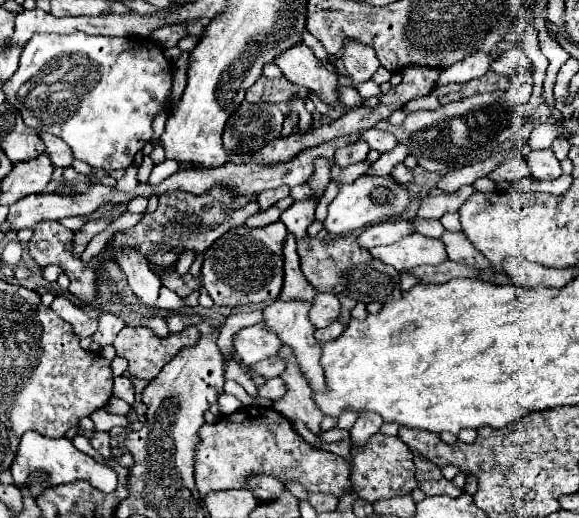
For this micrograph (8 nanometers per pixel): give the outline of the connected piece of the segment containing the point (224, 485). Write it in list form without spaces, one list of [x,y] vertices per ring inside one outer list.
[[[246,406],[230,416],[220,416],[214,424],[200,428],[200,438],[196,448],[196,486],[200,496],[212,490],[246,488],[246,480],[254,474],[272,474],[280,482],[296,480],[308,492],[334,494],[338,500],[350,492],[350,464],[342,456],[304,442],[292,422],[274,408]]]

